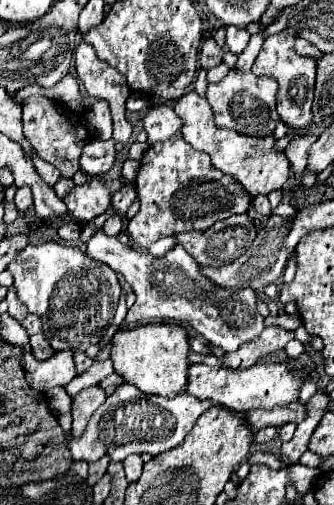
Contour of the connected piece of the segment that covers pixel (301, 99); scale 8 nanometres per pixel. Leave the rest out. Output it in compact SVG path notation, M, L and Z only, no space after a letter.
M285 29L277 35L267 37L253 63L253 73L273 77L279 83L277 113L285 125L299 129L311 121L311 103L313 103L313 89L315 89L315 61L295 53L293 49L295 39L297 39L297 31L293 29Z

